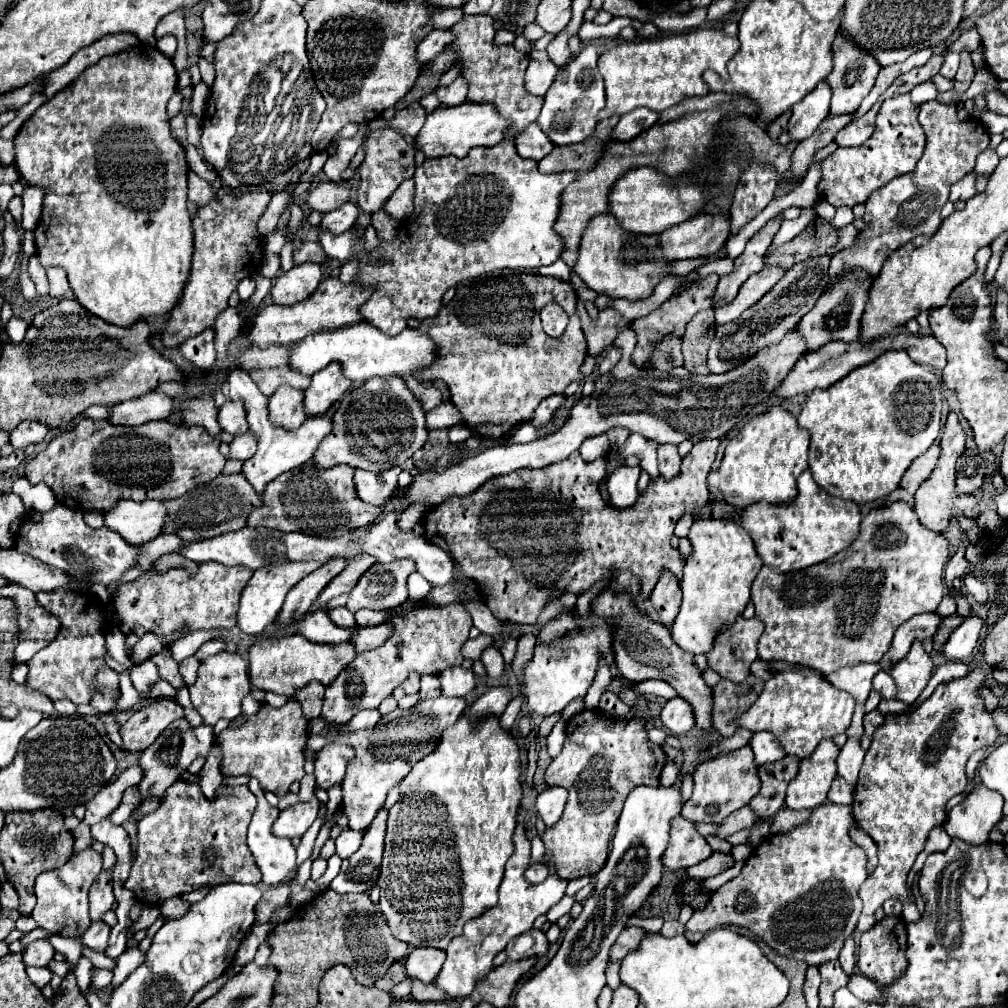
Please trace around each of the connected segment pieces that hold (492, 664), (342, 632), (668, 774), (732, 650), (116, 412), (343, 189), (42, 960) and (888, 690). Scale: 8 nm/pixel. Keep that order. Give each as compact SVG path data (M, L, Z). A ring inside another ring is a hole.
M492 646L486 648L482 652L482 658L480 660L484 662L490 678L498 678L504 672L504 658L502 658L502 654L496 648L492 648Z
M318 610L318 612L310 612L308 616L302 616L298 620L300 626L300 634L312 642L320 642L320 644L340 644L340 642L348 642L352 640L352 636L356 634L358 626L350 626L350 628L342 628L336 626L326 612Z
M668 762L668 764L664 766L664 770L662 770L660 786L672 786L672 784L676 782L676 778L678 778L678 776L680 776L680 772L678 772L676 764L674 764L674 762Z
M740 616L732 628L726 628L720 632L720 638L716 638L714 648L708 654L708 666L716 670L724 680L746 680L750 674L750 664L758 658L756 646L762 630L764 624L760 624L760 620L744 620Z
M148 392L136 400L112 406L112 424L138 426L152 420L166 420L174 412L174 402L166 394Z
M322 182L314 190L306 192L306 208L318 210L318 212L332 212L334 208L340 208L350 200L348 184L336 184L336 182Z
M36 940L26 946L24 952L24 964L26 966L48 966L48 962L54 958L56 950L48 940Z
M884 670L874 678L874 690L878 690L882 694L882 698L894 698L896 696L896 684L888 676L888 672L884 672Z

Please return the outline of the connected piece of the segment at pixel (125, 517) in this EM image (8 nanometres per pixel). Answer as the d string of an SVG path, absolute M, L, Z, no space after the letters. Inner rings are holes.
M120 500L116 508L104 514L104 520L106 526L112 528L114 532L120 532L124 540L142 546L162 532L166 514L168 514L166 506L156 500L146 502Z

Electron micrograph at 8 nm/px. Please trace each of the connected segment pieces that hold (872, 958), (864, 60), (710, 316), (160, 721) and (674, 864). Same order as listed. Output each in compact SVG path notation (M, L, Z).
M886 916L860 938L858 968L878 986L890 984L906 970L906 924L900 916Z
M842 30L836 34L834 40L834 68L832 72L826 76L830 88L832 88L832 106L830 106L830 116L838 116L844 112L854 112L860 102L870 94L878 72L882 70L882 66L878 64L878 60L868 54L862 46L858 46L848 34L844 34Z
M714 310L698 312L686 326L686 334L682 338L682 354L684 366L692 374L710 374L706 366L706 352L714 336Z
M152 700L144 704L132 718L120 726L126 750L142 752L160 736L160 732L176 718L184 716L184 708L176 700Z
M676 816L672 822L672 838L664 852L664 866L670 870L686 870L712 854L712 848L690 820Z

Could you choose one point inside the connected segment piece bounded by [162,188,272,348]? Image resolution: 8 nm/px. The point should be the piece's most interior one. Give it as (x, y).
(227, 247)

